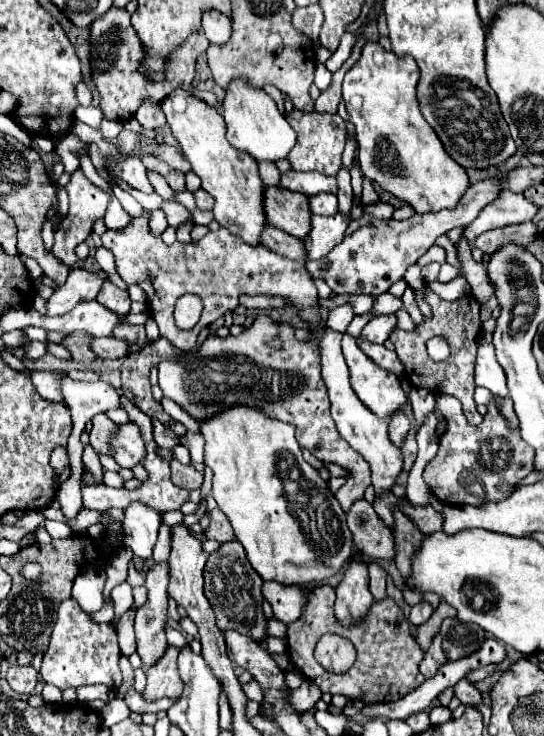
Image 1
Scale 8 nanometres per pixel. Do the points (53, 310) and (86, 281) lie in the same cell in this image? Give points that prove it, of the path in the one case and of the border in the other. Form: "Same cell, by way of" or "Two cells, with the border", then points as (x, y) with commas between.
Same cell, by way of (65, 295)

